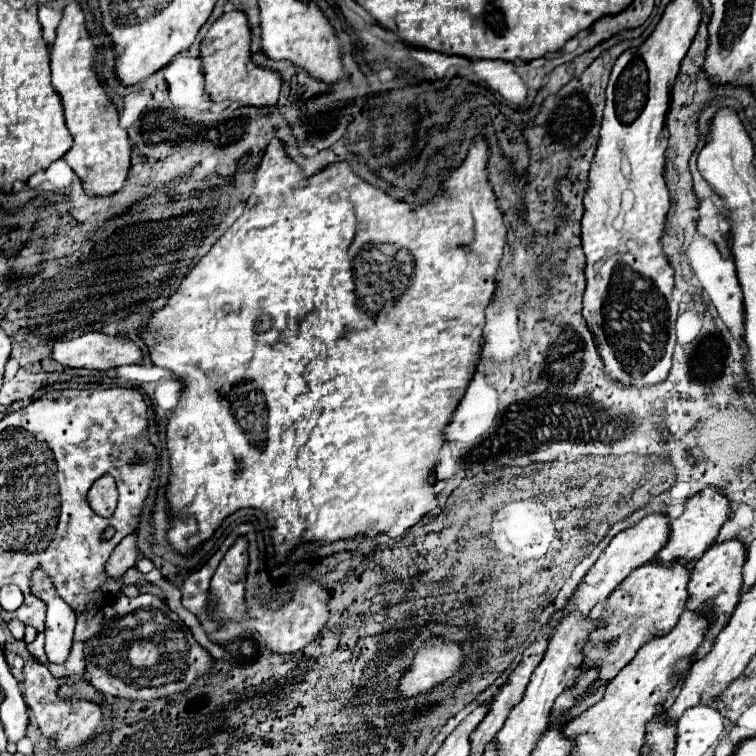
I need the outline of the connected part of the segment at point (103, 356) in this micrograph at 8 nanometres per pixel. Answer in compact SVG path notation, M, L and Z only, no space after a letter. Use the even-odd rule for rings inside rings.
M90 331L76 339L56 343L52 359L64 367L110 369L142 363L142 349L120 333L108 335L104 331Z

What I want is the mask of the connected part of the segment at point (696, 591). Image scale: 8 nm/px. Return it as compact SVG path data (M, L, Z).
M728 539L728 541L720 541L714 543L706 549L706 553L696 561L694 569L692 569L692 579L688 583L688 609L692 611L700 611L704 609L710 617L710 627L708 627L708 635L710 639L714 639L722 627L728 623L738 599L740 599L740 589L742 589L742 567L746 561L746 547L740 539Z

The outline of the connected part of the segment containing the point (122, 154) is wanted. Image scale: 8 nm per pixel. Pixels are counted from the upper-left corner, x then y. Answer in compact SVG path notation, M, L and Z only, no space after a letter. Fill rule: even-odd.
M72 1L62 11L56 29L56 41L52 45L52 85L62 97L66 125L74 139L74 145L64 153L62 159L80 177L88 195L112 195L122 189L128 175L130 141L128 133L118 123L118 111L112 99L106 95L102 83L96 77L96 57L98 47L86 29L84 9L80 3Z

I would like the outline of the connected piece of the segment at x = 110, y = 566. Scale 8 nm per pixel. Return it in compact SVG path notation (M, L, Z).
M128 535L124 541L118 543L118 547L114 549L114 553L110 555L108 563L106 563L106 573L114 579L122 577L126 569L134 567L134 563L138 561L138 535Z

